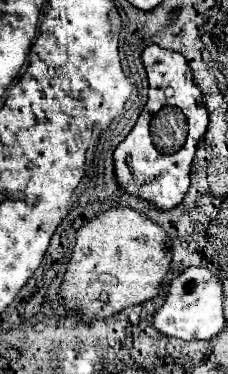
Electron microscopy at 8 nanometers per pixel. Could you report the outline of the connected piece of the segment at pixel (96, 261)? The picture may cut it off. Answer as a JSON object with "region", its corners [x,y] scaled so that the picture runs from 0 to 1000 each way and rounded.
{"region":[[[526,556],[526,561],[474,561],[439,572],[430,583],[377,594],[342,620],[333,620],[333,658],[307,679],[281,749],[263,759],[254,791],[298,834],[342,840],[360,856],[404,856],[404,850],[474,850],[518,834],[535,834],[561,818],[623,813],[702,781],[702,754],[737,733],[746,711],[746,674],[737,674],[737,631],[728,620],[649,588],[632,572],[570,561],[570,556]]]}

